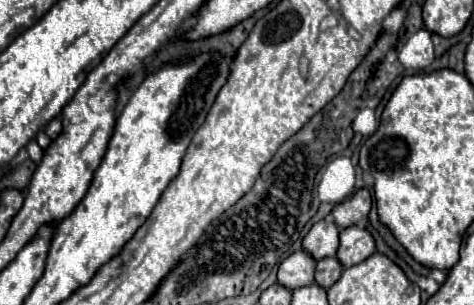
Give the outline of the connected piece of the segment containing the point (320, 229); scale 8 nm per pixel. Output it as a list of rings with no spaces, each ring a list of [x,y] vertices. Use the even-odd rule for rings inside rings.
[[[327,215],[323,221],[317,221],[303,237],[301,245],[303,245],[303,251],[307,251],[315,261],[333,257],[339,245],[339,231],[337,231],[337,225],[333,225],[333,217]]]

